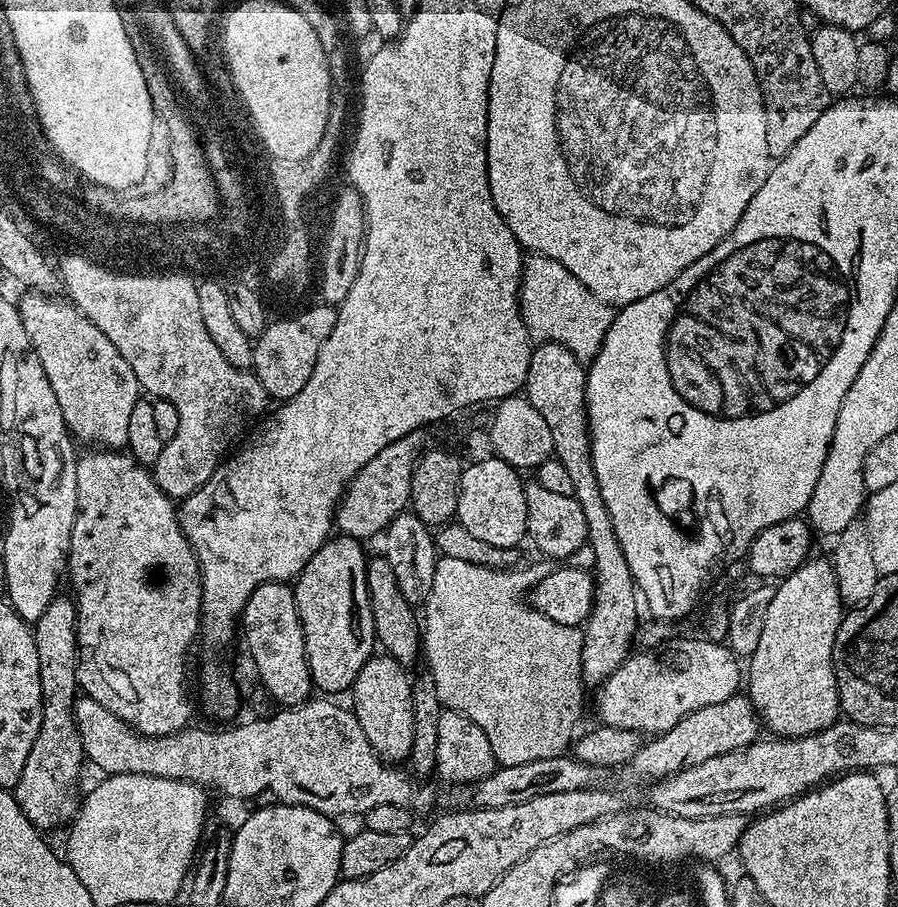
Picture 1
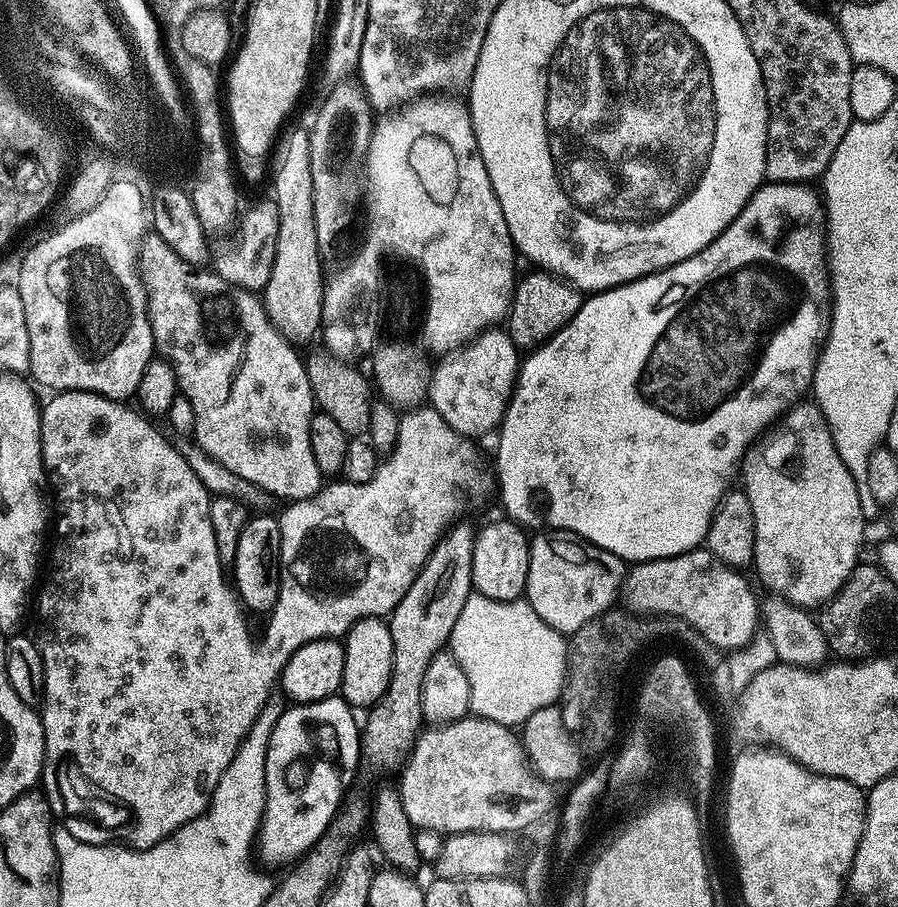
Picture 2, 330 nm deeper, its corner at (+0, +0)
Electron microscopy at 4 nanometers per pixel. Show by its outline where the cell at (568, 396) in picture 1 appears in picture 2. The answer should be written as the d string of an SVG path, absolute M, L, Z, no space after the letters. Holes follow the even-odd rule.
M532 270L529 276L521 275L516 282L516 293L512 296L512 308L506 317L508 337L517 350L535 350L571 322L581 303L580 289L573 288L559 276L543 270Z

